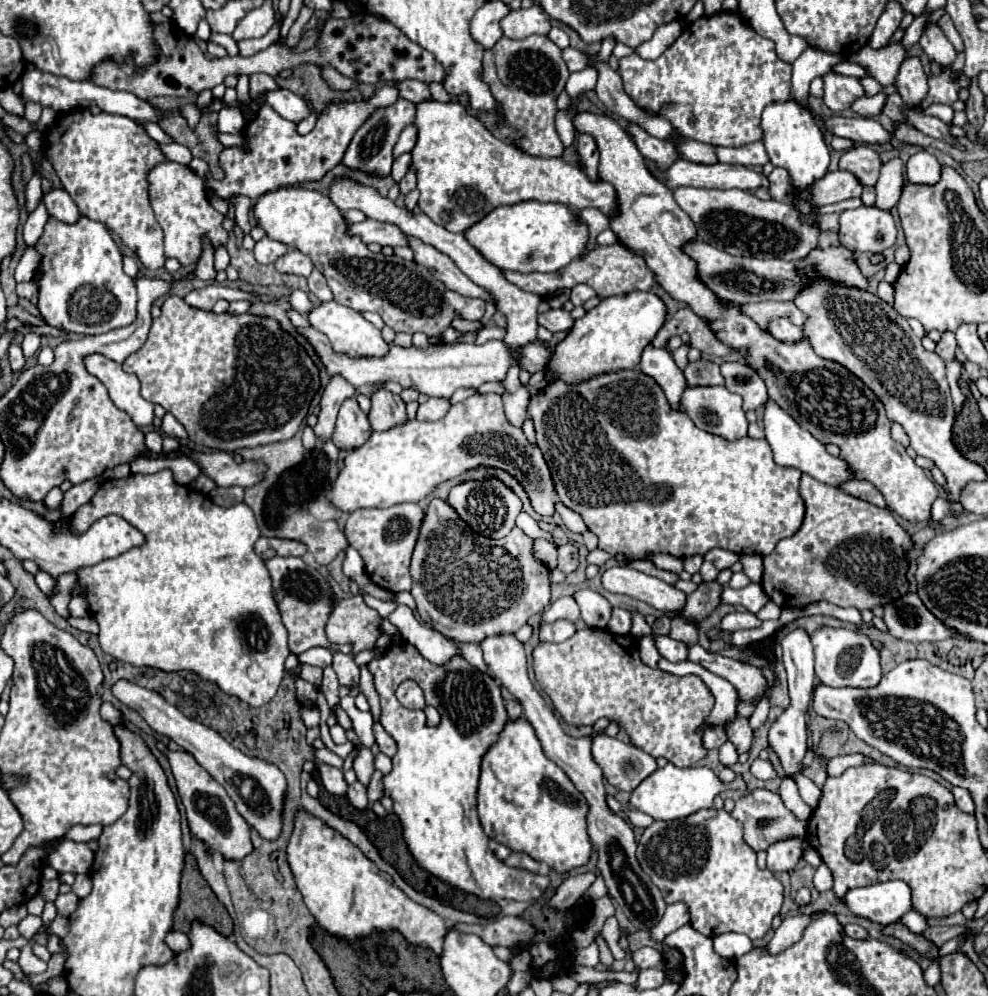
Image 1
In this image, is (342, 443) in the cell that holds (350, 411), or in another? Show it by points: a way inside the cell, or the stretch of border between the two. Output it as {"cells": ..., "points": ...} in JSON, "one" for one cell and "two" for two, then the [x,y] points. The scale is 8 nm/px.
{"cells":"one","points":[[349,427]]}

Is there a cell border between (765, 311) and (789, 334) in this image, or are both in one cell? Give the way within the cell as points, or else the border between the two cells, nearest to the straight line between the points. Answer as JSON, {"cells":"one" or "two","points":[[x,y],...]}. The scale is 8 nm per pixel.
{"cells":"two","points":[[767,331],[769,325],[775,319],[782,318],[787,318],[793,325],[803,327]]}

